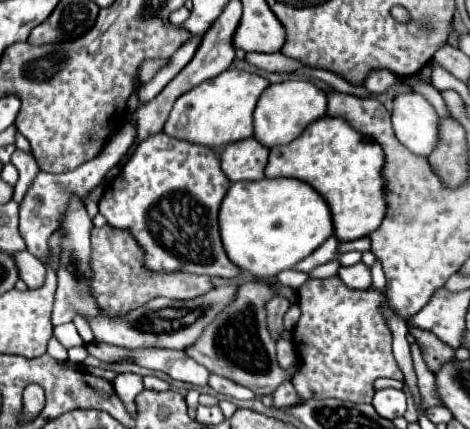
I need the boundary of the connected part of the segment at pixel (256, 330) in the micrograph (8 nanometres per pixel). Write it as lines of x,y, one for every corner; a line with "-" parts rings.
266,281
244,283
238,291
236,301
230,303
212,325
206,327
198,343
186,349
186,353
194,361
204,365
208,371
232,379
248,387
256,395
274,393
284,381
292,381
292,375
296,375
300,367
300,361
296,361
290,369
282,369
276,361
276,343
272,341
266,329
266,309
264,309
264,305
276,295
285,297
291,304
297,302
296,291
292,287
276,283
276,289
272,289

